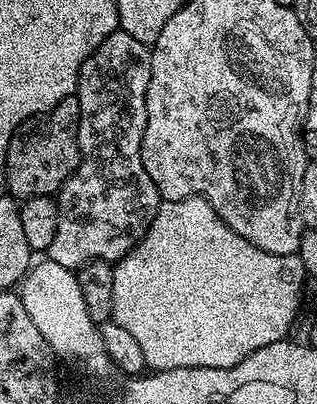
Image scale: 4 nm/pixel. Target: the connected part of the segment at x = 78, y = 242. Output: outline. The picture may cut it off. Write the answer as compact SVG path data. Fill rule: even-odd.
M116 30L110 34L101 45L85 60L85 64L79 73L79 85L77 97L79 100L79 166L65 180L58 194L67 194L67 202L75 202L71 194L115 194L115 202L119 202L119 182L127 182L119 170L119 162L123 162L123 150L119 150L119 142L123 142L123 130L119 130L119 110L131 110L131 226L127 226L127 218L119 218L119 214L127 214L123 206L111 206L111 222L99 222L99 214L103 214L103 206L91 206L91 218L75 218L79 214L79 206L67 206L67 226L63 222L57 222L57 232L53 235L53 244L45 251L50 261L61 264L61 268L69 268L78 271L80 266L87 262L119 261L129 253L133 247L142 240L145 232L155 219L155 213L159 211L161 199L153 180L149 180L149 172L145 172L141 160L141 140L147 123L147 89L149 88L149 76L151 75L151 52L148 43L141 40L133 40L124 30Z

